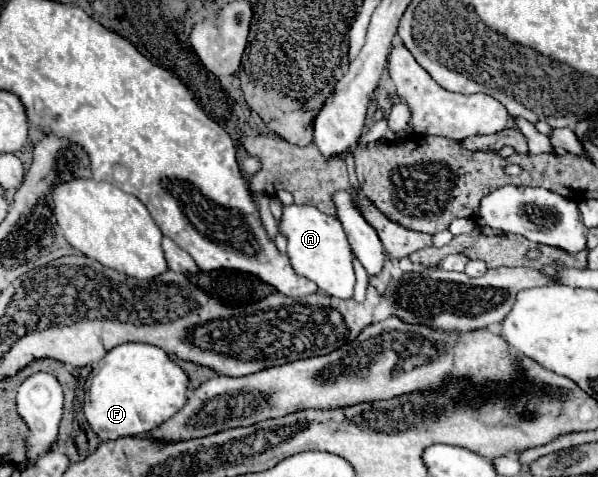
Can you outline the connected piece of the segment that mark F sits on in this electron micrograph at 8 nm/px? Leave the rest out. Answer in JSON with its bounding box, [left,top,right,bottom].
[83,344,187,440]

